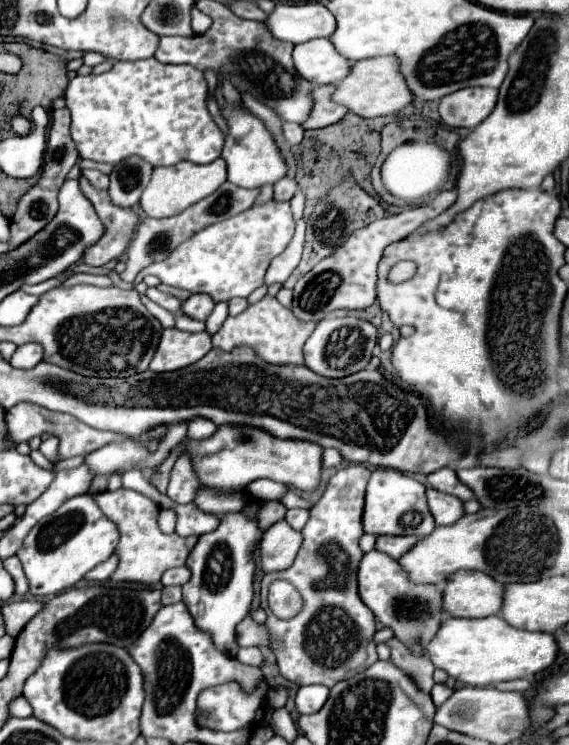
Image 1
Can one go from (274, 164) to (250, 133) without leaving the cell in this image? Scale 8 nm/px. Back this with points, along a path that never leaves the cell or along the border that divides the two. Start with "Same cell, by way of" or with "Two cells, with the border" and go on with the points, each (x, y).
Same cell, by way of (267, 145)

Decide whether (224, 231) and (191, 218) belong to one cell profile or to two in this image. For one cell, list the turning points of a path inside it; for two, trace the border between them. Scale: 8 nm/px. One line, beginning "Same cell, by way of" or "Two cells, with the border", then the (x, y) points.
Two cells, with the border (172, 253), (183, 242), (186, 242), (186, 239), (192, 238), (203, 228), (233, 218), (233, 216), (241, 214), (245, 210), (250, 210), (254, 205)

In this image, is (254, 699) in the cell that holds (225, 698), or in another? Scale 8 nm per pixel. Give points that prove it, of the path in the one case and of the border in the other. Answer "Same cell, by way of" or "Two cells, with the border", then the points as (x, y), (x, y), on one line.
Same cell, by way of (238, 701)

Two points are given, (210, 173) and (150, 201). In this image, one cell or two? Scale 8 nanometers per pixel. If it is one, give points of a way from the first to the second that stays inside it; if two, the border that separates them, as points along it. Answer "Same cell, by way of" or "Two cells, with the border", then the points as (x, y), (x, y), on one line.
Same cell, by way of (203, 186)

